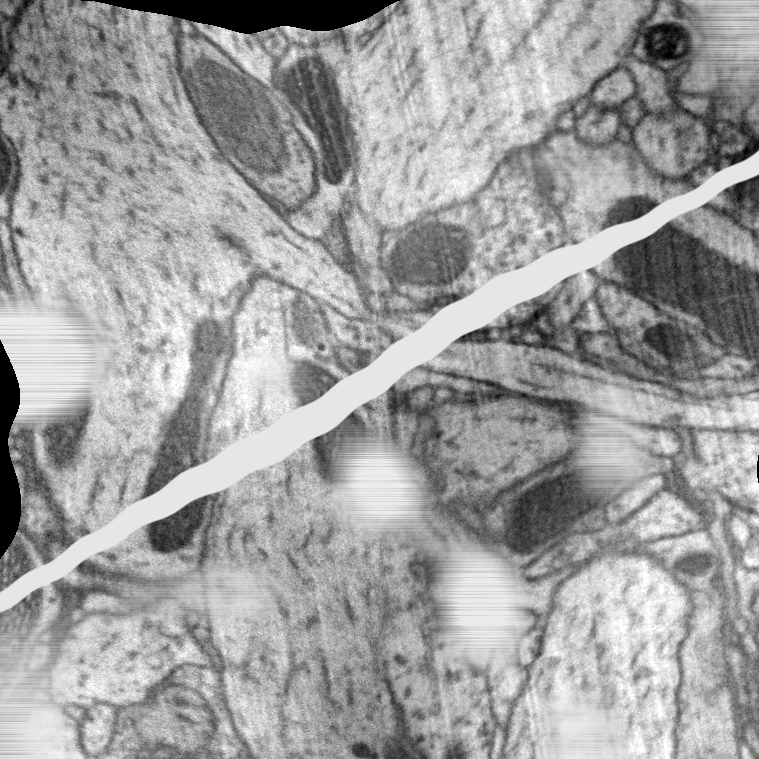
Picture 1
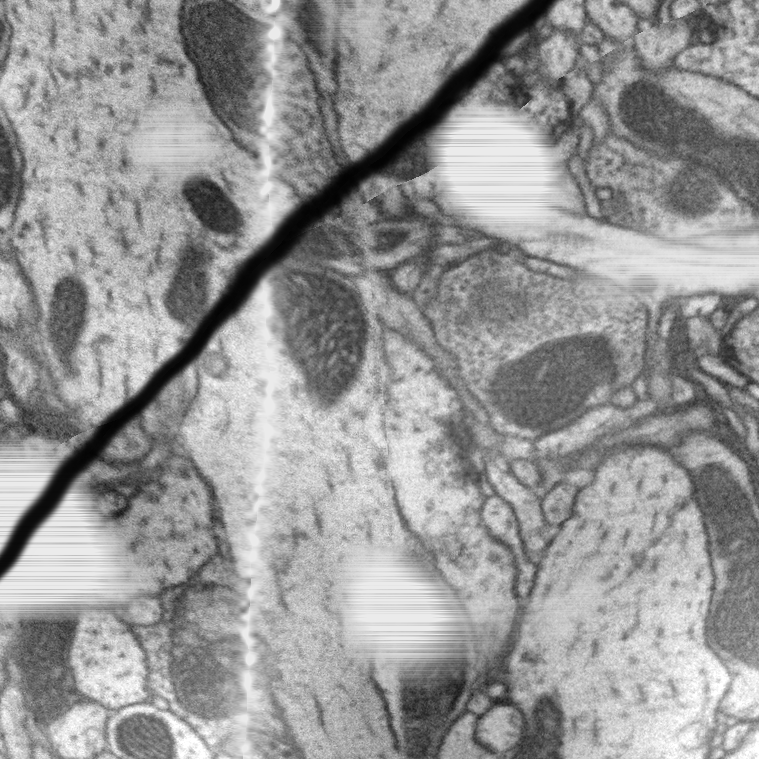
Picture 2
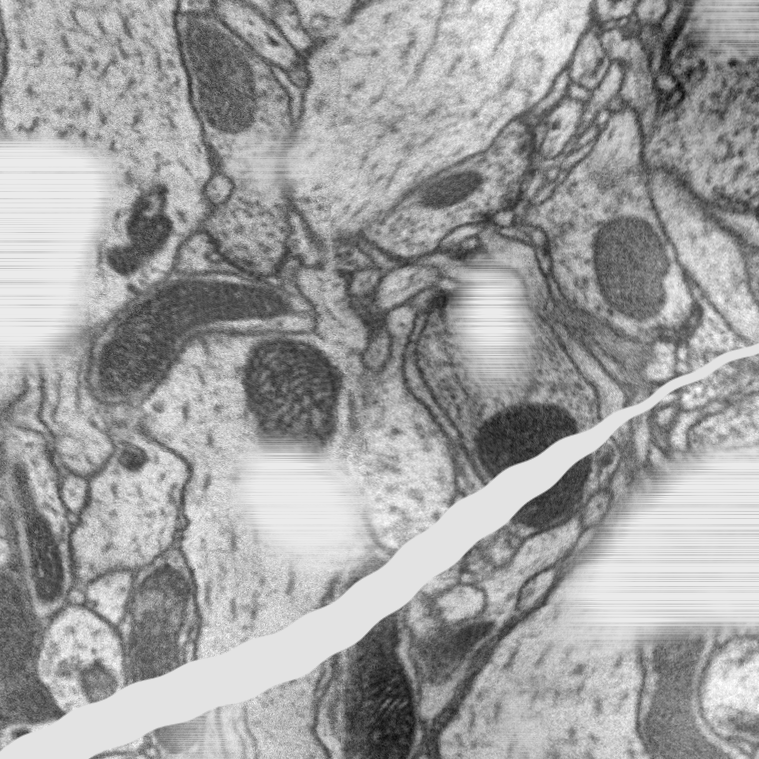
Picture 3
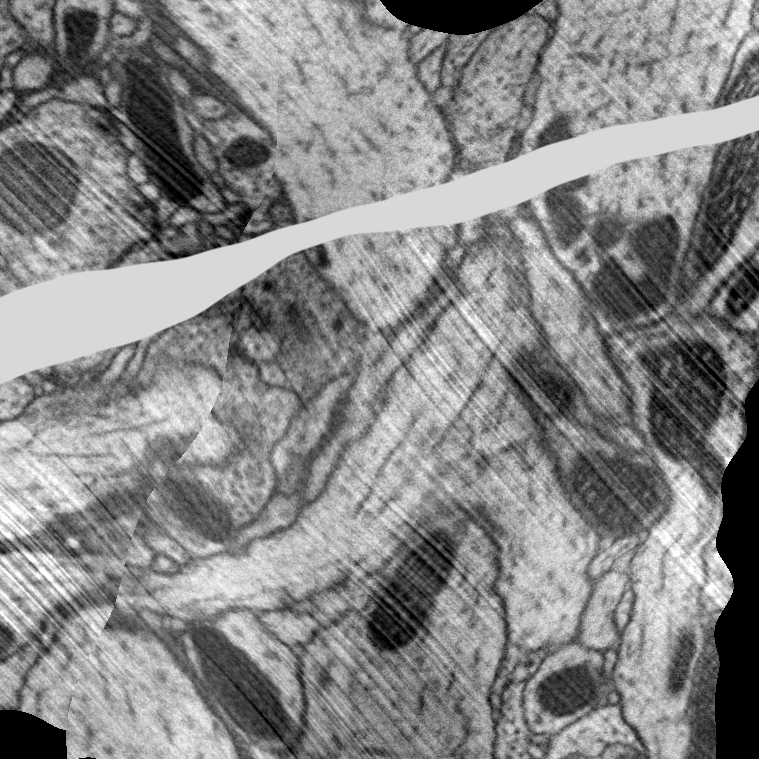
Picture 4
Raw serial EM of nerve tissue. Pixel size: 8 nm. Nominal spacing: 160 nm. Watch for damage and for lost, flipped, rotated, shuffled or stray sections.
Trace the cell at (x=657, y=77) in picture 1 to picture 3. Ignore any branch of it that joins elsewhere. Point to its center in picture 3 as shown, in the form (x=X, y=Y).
(x=638, y=86)

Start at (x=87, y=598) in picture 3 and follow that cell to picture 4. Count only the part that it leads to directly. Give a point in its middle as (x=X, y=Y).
(x=566, y=686)

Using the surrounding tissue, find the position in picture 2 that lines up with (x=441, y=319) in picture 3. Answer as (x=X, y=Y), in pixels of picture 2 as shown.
(x=475, y=277)

